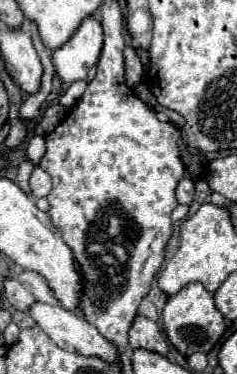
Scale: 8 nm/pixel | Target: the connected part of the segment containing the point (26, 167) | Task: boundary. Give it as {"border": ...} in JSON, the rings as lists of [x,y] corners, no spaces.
{"border":[[[27,159],[27,161],[23,161],[21,165],[19,165],[19,171],[17,171],[17,185],[25,191],[25,193],[31,193],[31,189],[29,189],[29,177],[31,177],[31,171],[33,171],[33,163]]]}

